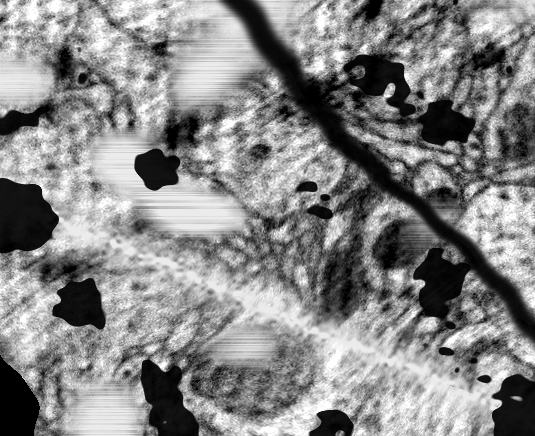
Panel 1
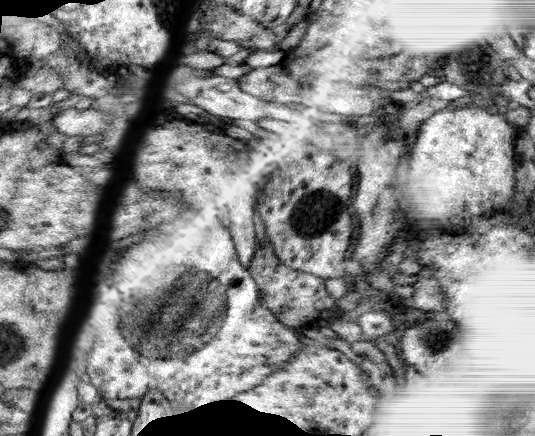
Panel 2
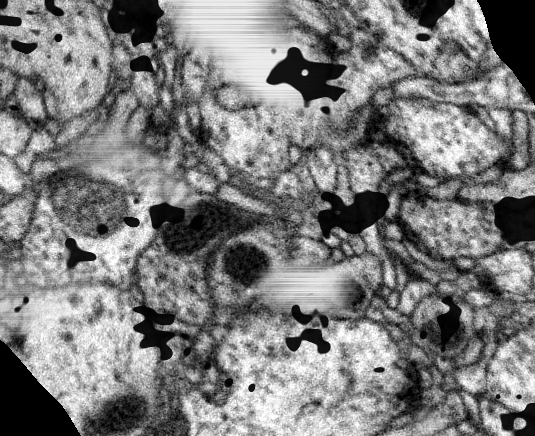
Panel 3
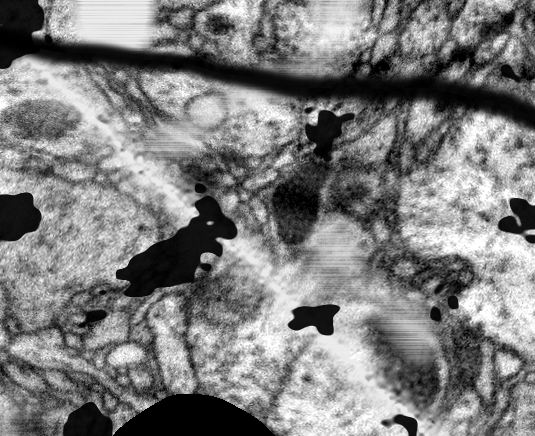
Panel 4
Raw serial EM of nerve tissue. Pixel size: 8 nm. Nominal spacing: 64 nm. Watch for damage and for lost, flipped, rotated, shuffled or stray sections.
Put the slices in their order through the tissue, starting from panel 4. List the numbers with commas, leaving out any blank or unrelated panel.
4, 3, 1, 2

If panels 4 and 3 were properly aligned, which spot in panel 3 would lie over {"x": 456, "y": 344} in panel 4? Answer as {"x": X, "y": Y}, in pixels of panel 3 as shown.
{"x": 169, "y": 431}

